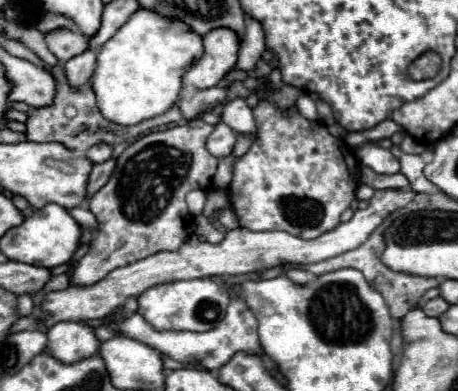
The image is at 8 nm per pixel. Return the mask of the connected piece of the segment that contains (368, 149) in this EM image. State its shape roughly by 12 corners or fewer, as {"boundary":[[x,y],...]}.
{"boundary":[[368,142],[358,148],[360,164],[378,174],[396,174],[400,162],[386,148]]}

